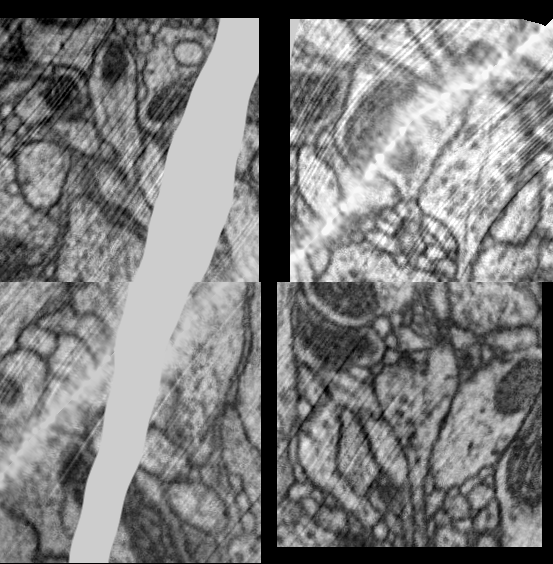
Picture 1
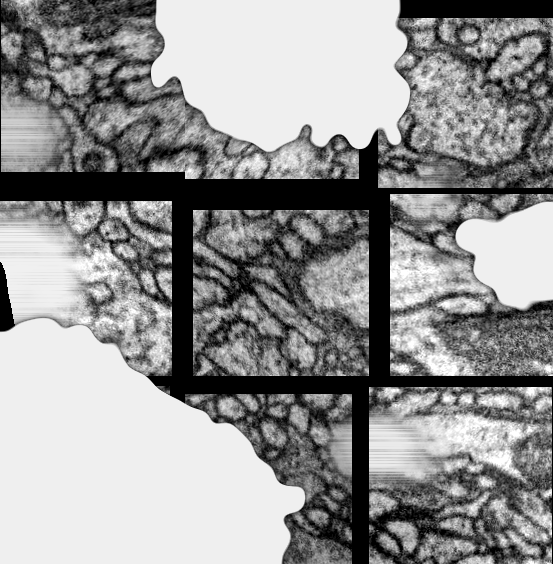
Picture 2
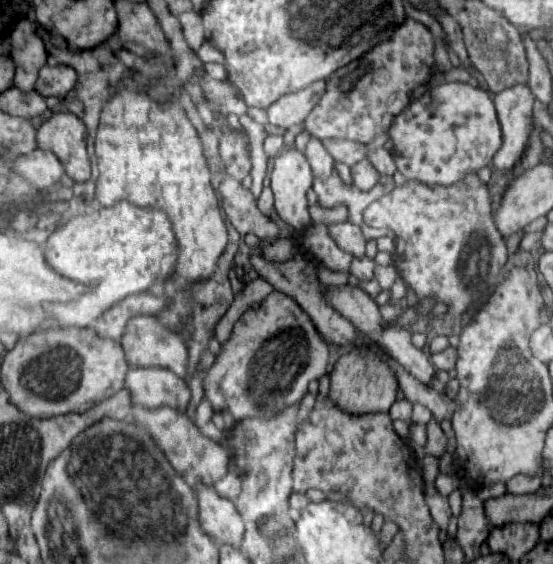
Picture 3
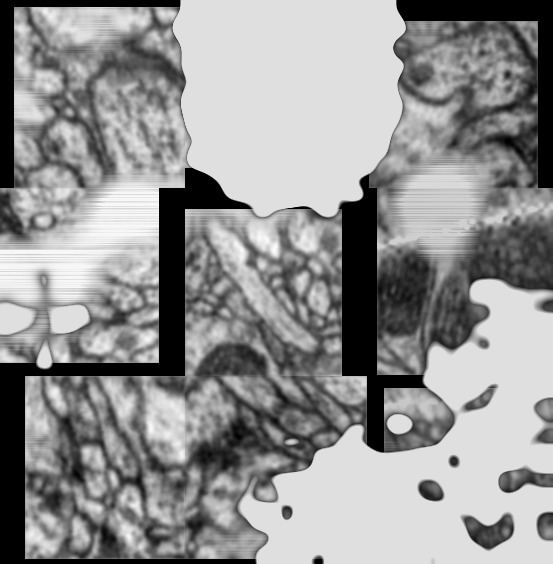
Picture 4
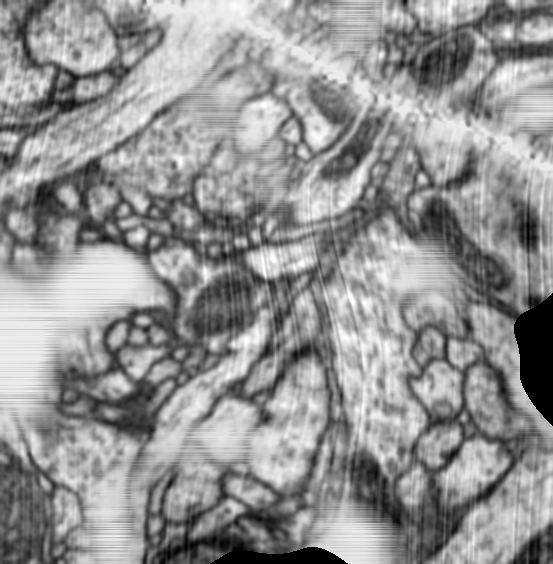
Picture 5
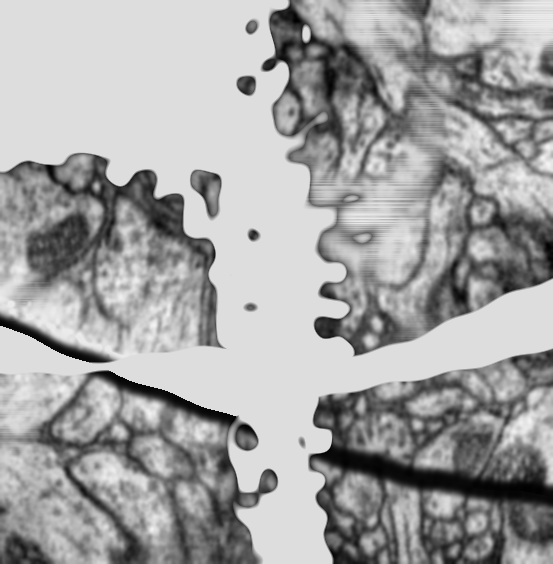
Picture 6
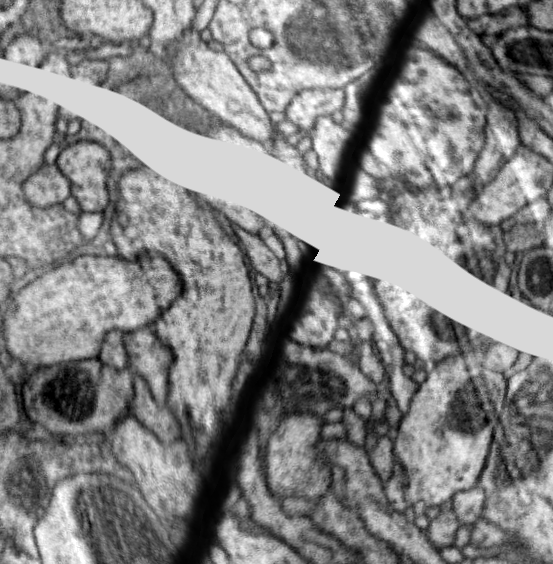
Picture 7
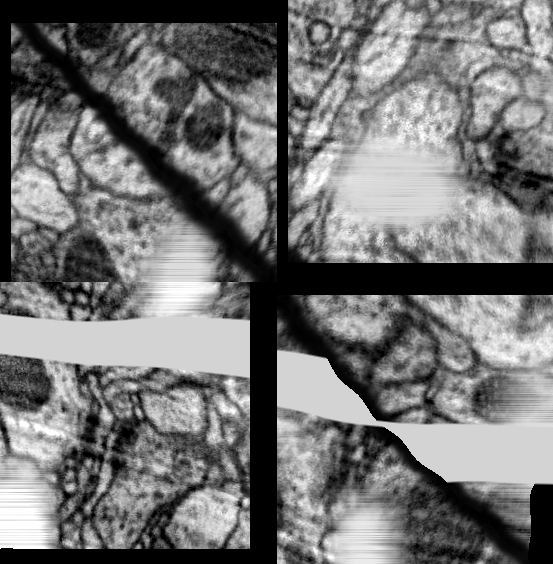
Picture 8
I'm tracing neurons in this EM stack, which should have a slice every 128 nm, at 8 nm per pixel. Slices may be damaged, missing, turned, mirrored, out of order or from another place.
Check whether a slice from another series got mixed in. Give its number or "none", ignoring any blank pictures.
2

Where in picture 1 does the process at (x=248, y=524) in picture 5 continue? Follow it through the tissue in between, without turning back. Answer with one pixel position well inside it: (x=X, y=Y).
(x=332, y=519)

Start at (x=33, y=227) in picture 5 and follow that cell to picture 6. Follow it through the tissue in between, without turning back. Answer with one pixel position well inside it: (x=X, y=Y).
(x=482, y=211)

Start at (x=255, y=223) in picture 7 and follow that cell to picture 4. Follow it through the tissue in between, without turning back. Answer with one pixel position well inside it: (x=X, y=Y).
(x=235, y=258)

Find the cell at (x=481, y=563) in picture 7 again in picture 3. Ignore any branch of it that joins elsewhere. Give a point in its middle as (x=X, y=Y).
(x=516, y=541)

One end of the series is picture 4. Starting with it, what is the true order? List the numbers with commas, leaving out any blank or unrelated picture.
4, 3, 8, 7, 1, 6, 5

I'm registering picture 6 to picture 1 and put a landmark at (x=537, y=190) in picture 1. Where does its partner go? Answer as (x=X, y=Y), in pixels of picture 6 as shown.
(x=474, y=153)

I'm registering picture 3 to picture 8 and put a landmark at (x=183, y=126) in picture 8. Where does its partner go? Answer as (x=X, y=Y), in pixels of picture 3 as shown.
(x=360, y=92)

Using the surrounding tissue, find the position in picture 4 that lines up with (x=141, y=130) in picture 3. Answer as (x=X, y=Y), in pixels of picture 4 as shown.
(x=149, y=130)

